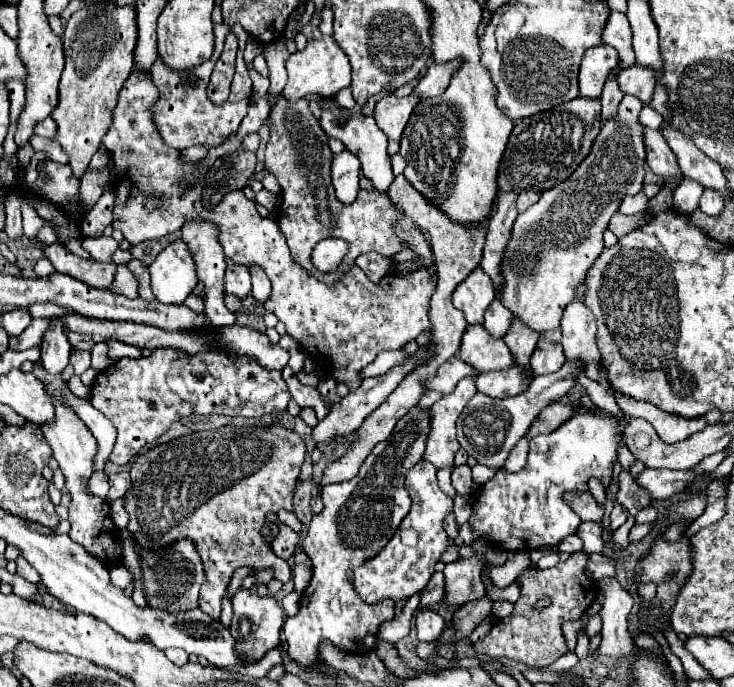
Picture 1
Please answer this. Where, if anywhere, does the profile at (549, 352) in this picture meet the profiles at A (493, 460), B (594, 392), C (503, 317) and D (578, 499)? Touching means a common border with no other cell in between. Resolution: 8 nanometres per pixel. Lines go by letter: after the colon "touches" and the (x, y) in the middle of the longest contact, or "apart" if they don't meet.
A: touches (550, 372)
B: apart
C: apart
D: apart

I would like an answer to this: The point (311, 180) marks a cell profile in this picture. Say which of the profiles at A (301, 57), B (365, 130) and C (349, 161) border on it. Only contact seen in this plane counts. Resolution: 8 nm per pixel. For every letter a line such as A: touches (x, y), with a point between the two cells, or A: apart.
A: touches (287, 100)
B: touches (322, 128)
C: touches (334, 190)

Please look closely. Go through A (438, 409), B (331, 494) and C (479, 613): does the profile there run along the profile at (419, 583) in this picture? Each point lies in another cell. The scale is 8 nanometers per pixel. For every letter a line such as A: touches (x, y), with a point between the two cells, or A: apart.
A: touches (430, 463)
B: touches (406, 491)
C: apart

